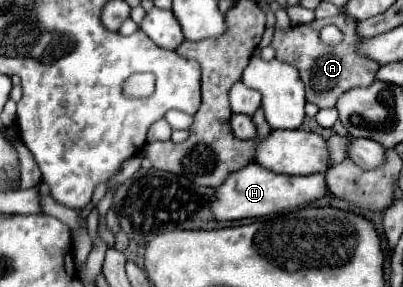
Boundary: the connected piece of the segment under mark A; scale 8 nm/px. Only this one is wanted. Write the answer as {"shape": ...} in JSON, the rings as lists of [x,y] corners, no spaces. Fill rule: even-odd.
{"shape":[[[328,18],[328,20],[314,20],[312,24],[306,26],[290,26],[286,32],[276,30],[274,40],[272,40],[272,48],[276,50],[276,58],[294,66],[300,72],[300,78],[306,86],[306,100],[316,104],[318,108],[334,108],[336,100],[342,92],[356,88],[356,86],[368,86],[370,82],[374,82],[374,74],[378,72],[378,64],[370,62],[366,58],[358,58],[354,46],[358,42],[358,36],[354,32],[354,18]],[[326,24],[336,24],[342,34],[344,40],[340,46],[336,48],[326,48],[318,34],[322,30],[322,26]],[[292,44],[292,46],[290,46]]]}

